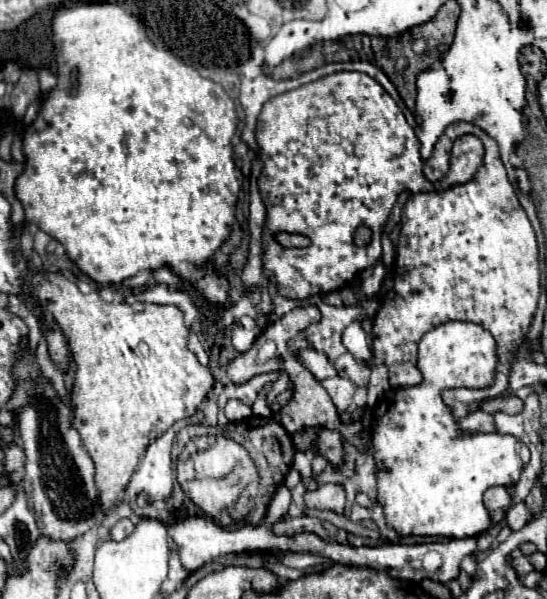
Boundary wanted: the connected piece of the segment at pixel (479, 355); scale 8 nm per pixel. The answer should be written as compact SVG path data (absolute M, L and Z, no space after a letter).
M443 323L425 333L419 341L419 371L423 373L423 381L419 385L407 389L389 389L373 407L373 419L377 419L377 427L373 429L373 451L375 459L383 465L383 471L377 475L377 501L383 505L387 525L399 535L449 539L477 537L489 529L489 515L481 495L493 485L517 483L523 467L529 461L529 449L513 435L463 435L457 427L457 419L443 403L441 393L455 387L485 389L493 385L493 373L497 371L497 341L477 323Z

